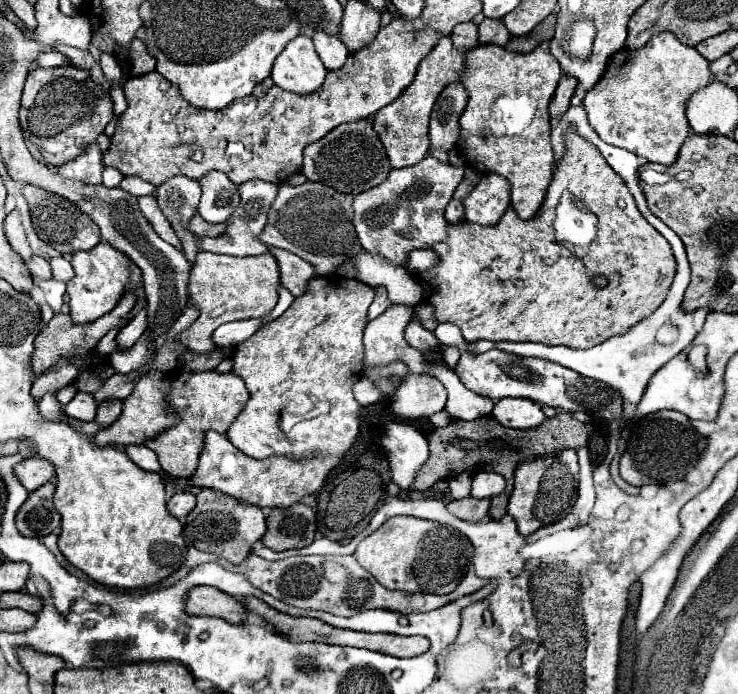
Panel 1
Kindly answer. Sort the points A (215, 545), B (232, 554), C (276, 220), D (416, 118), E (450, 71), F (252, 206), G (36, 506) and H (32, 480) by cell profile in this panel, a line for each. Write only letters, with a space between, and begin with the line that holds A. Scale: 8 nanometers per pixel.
A B
C
D E
F
G
H

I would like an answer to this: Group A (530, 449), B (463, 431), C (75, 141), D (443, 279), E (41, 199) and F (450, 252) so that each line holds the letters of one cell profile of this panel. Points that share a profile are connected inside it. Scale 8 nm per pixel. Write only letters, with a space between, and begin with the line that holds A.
A B
C
D F
E

